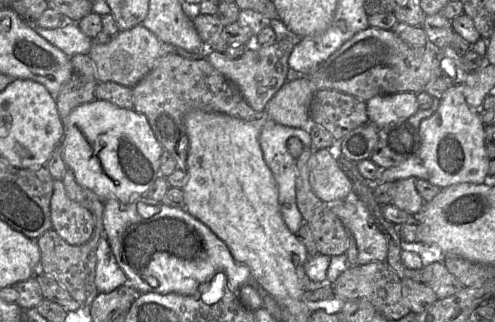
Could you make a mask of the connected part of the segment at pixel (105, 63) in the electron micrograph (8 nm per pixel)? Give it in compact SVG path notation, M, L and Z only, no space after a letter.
M143 24L119 31L116 35L112 35L111 41L106 44L93 40L89 51L89 56L96 68L98 83L111 81L130 88L133 88L150 72L160 57L167 54L176 54L188 59L206 58L201 54L189 52L181 47L161 41Z

